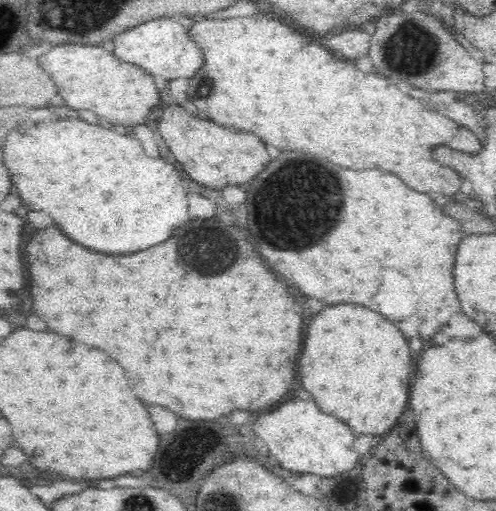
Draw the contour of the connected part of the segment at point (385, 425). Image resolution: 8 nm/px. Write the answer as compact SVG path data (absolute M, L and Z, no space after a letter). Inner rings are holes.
M343 304L341 308L327 308L321 316L323 318L319 318L319 314L313 316L313 322L305 338L305 348L299 360L303 388L313 396L321 412L335 414L341 422L351 428L355 436L372 434L378 438L387 434L402 417L403 410L407 410L409 406L409 384L411 384L409 376L413 374L413 364L405 336L379 312L355 304Z

